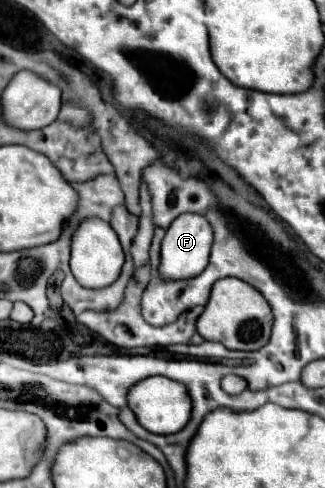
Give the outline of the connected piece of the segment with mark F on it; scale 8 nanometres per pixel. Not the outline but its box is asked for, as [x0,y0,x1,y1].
[158,214,212,280]

